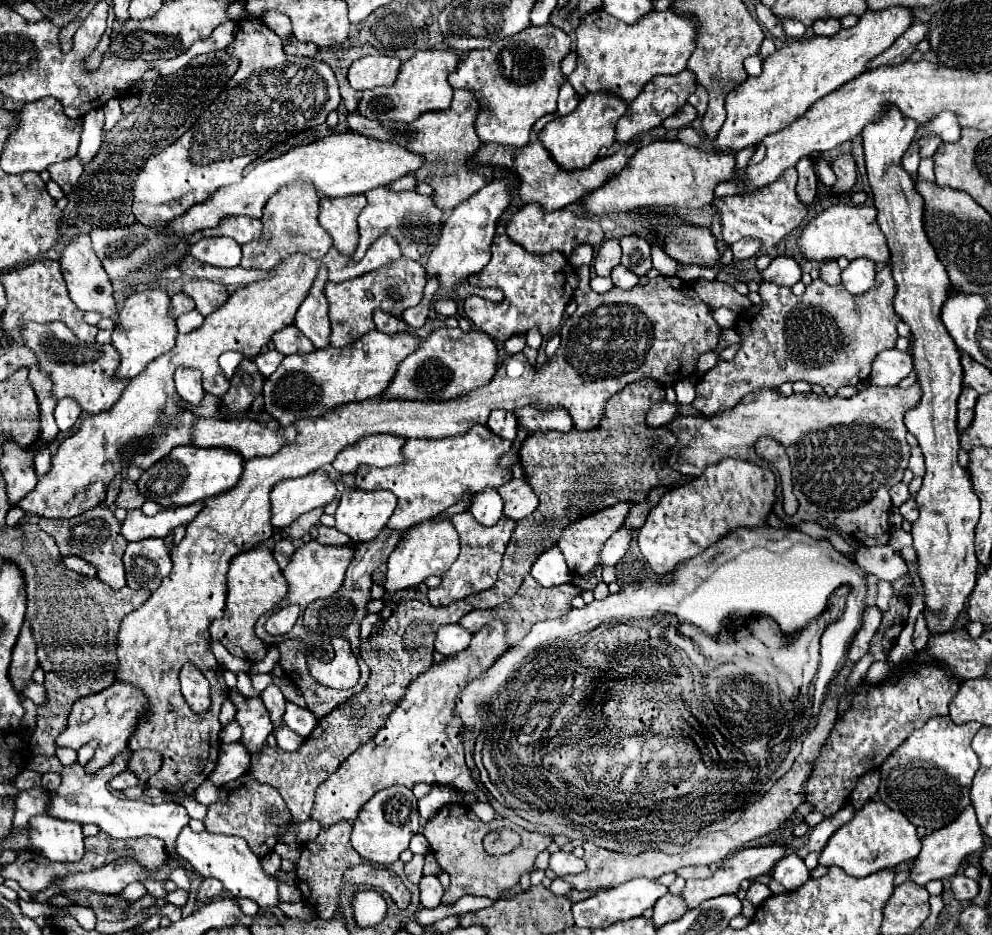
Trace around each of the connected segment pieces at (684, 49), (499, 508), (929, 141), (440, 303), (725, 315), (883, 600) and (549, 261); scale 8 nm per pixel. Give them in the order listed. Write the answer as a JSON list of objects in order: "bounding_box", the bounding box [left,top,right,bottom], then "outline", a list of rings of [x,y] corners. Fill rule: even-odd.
[{"bounding_box":[569,10,695,102],"outline":[[[671,10],[643,16],[637,24],[619,22],[603,12],[589,14],[577,28],[577,66],[569,76],[571,86],[579,96],[591,92],[607,92],[619,96],[623,102],[631,102],[641,88],[657,74],[677,74],[685,70],[685,64],[695,48],[695,26],[687,18],[673,14]]]},{"bounding_box":[469,488,503,526],"outline":[[[487,488],[485,492],[477,492],[477,496],[473,496],[469,512],[479,524],[495,526],[503,516],[503,500],[495,488]]]},{"bounding_box":[919,136,941,158],"outline":[[[929,136],[929,138],[921,140],[919,142],[919,156],[921,158],[931,158],[935,154],[935,150],[937,150],[939,144],[941,144],[941,140],[937,136]]]},{"bounding_box":[433,298,459,318],"outline":[[[447,298],[447,300],[437,300],[433,306],[435,306],[435,310],[437,310],[439,314],[443,314],[443,316],[455,316],[455,318],[459,316],[459,314],[457,314],[457,304],[455,304],[453,300],[449,300],[449,298]]]},{"bounding_box":[713,308,737,328],"outline":[[[719,308],[719,310],[713,310],[713,318],[717,320],[717,324],[719,324],[721,328],[735,328],[737,314],[729,312],[727,308]]]},{"bounding_box":[877,582,893,612],"outline":[[[879,582],[879,592],[877,592],[877,608],[881,612],[889,610],[889,600],[893,596],[893,586],[889,582]]]},{"bounding_box":[465,234,579,342],"outline":[[[497,234],[493,238],[491,252],[491,262],[481,272],[469,276],[467,282],[481,288],[497,286],[505,292],[505,300],[493,304],[489,300],[471,296],[465,300],[467,318],[471,318],[475,328],[499,342],[505,342],[505,338],[509,338],[511,334],[525,334],[531,328],[537,328],[543,338],[549,338],[559,328],[561,318],[565,316],[565,308],[573,300],[573,292],[577,290],[579,276],[575,274],[575,268],[561,252],[533,256],[519,244],[509,240],[509,236],[505,234]]]}]

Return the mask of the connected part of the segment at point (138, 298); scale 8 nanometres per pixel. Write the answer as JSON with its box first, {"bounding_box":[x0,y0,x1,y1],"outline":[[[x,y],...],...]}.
{"bounding_box":[111,290,177,380],"outline":[[[145,290],[145,292],[135,292],[127,296],[121,312],[119,312],[119,328],[113,330],[113,340],[111,344],[115,350],[121,354],[119,368],[115,372],[117,378],[131,380],[139,372],[145,370],[145,366],[159,358],[161,354],[169,352],[175,346],[175,336],[177,336],[177,326],[167,314],[169,310],[169,296],[165,290]]]}

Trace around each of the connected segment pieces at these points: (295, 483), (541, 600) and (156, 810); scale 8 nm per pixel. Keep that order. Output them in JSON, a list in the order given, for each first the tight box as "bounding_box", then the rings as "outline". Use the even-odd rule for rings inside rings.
[{"bounding_box":[271,470,335,530],"outline":[[[323,470],[301,478],[277,482],[271,490],[271,526],[275,530],[289,526],[301,514],[327,506],[335,498],[335,484]]]},{"bounding_box":[459,576,581,646],"outline":[[[525,576],[521,588],[517,590],[517,594],[513,594],[505,604],[495,606],[495,608],[489,608],[489,610],[473,610],[473,612],[465,614],[465,616],[459,620],[459,624],[461,624],[465,630],[479,632],[485,624],[491,624],[493,620],[501,620],[501,622],[505,624],[507,644],[509,644],[509,646],[515,646],[515,644],[531,630],[531,626],[533,626],[535,622],[563,616],[563,612],[567,612],[567,610],[571,608],[571,600],[573,600],[575,596],[579,596],[579,594],[581,594],[581,592],[579,592],[577,586],[563,584],[563,586],[555,586],[555,588],[543,588],[533,576]]]},{"bounding_box":[26,750,203,918],"outline":[[[131,750],[121,752],[113,764],[101,768],[95,774],[87,774],[79,764],[71,764],[71,766],[61,766],[61,762],[56,756],[35,756],[26,766],[41,775],[46,771],[57,770],[62,775],[61,790],[51,794],[51,802],[45,810],[47,816],[59,818],[59,820],[71,820],[71,822],[79,822],[79,824],[95,824],[99,826],[103,832],[107,832],[113,838],[137,838],[137,836],[155,836],[161,838],[165,842],[165,848],[168,853],[175,857],[183,866],[190,878],[190,894],[185,906],[182,907],[182,918],[190,916],[196,910],[196,895],[203,878],[192,868],[190,863],[177,856],[175,852],[175,840],[181,832],[181,828],[185,828],[189,824],[189,814],[181,804],[175,802],[161,802],[161,804],[153,804],[147,800],[125,800],[119,796],[113,796],[107,790],[107,784],[113,776],[117,776],[119,772],[123,772],[127,768],[127,760],[131,756]]]}]

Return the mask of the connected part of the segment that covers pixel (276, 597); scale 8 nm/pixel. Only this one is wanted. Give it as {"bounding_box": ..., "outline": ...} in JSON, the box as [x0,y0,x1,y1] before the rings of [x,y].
{"bounding_box":[209,548,287,662],"outline":[[[251,548],[235,556],[229,564],[227,572],[227,608],[221,620],[213,620],[209,626],[209,634],[213,640],[221,642],[233,656],[257,662],[265,656],[267,646],[255,636],[253,626],[257,618],[269,610],[273,610],[283,596],[287,594],[287,582],[277,566],[269,548]]]}

